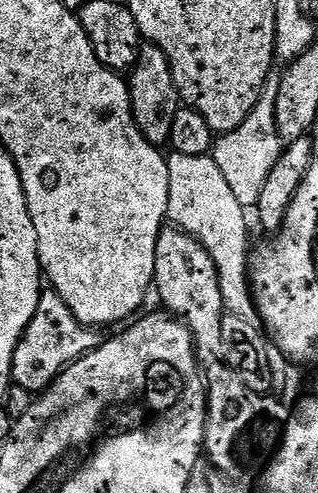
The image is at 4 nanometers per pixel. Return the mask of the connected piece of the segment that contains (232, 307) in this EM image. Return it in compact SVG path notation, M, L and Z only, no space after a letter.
M172 152L167 157L167 166L169 167L169 207L167 208L167 215L170 224L196 237L205 247L205 251L209 251L209 255L213 255L213 263L217 267L217 275L223 292L224 310L246 321L258 322L259 310L255 307L255 298L249 280L248 210L243 209L241 203L237 203L237 198L233 196L233 190L229 188L229 182L225 180L225 175L221 175L221 167L217 167L214 156L202 157L201 155L181 155Z

